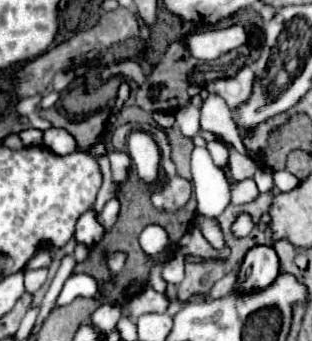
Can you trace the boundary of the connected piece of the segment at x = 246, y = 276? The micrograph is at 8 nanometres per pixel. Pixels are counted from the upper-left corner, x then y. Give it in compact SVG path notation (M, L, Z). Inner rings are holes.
M255 245L249 249L241 263L237 289L241 293L251 293L253 289L265 289L271 285L279 273L279 257L273 245Z

